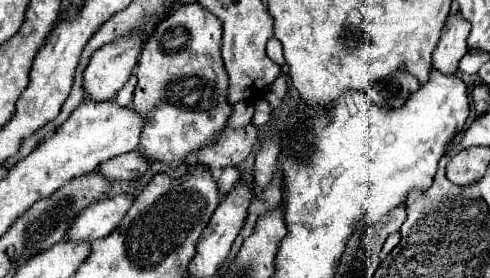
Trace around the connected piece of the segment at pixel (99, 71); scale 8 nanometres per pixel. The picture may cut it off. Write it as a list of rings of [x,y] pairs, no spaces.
[[[135,32],[127,38],[119,38],[93,52],[89,66],[83,74],[83,86],[89,98],[109,100],[133,74],[143,48],[143,38]]]

